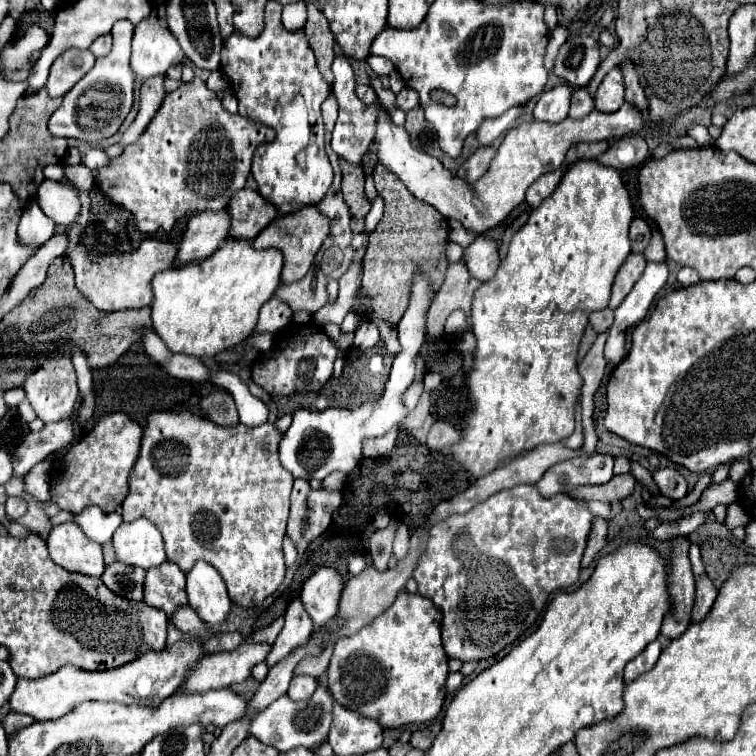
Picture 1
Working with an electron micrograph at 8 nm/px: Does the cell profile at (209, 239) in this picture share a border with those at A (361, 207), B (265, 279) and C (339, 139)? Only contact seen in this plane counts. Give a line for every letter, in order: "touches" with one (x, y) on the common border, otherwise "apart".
A: apart
B: touches (202, 259)
C: apart

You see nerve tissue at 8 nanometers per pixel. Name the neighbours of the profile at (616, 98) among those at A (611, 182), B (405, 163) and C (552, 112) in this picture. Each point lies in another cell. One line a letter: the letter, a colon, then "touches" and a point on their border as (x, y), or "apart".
A: apart
B: touches (608, 112)
C: apart

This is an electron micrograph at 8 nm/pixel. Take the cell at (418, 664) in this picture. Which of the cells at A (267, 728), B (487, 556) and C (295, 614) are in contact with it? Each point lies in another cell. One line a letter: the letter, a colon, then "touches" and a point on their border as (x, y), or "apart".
A: touches (329, 693)
B: touches (440, 623)
C: apart

